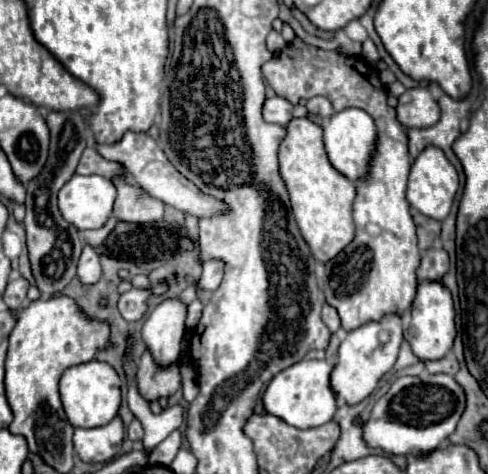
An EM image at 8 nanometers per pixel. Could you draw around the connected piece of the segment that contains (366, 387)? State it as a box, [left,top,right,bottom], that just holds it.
[331,314,403,404]

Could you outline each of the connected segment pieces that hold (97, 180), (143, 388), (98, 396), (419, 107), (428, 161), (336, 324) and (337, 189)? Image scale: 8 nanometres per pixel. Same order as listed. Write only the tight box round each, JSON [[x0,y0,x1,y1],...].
[[59,174,115,230],[135,350,181,402],[59,360,121,428],[397,88,439,128],[407,146,459,220],[321,302,341,334],[279,118,355,262]]

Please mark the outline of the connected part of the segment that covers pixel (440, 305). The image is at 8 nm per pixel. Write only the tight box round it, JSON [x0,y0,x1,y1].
[409,282,455,360]

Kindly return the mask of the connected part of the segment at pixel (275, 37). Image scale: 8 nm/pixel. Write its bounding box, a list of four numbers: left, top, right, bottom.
[267,30,287,54]

